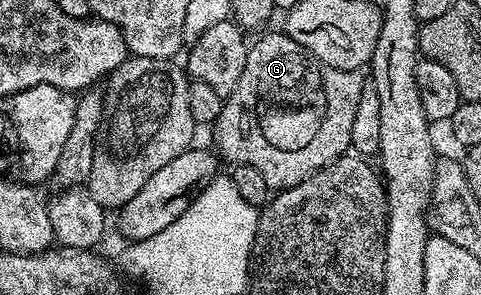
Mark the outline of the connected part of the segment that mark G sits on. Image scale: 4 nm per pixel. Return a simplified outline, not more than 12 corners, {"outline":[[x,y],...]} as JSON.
{"outline":[[286,32],[247,49],[214,122],[268,189],[351,148],[365,76]]}

